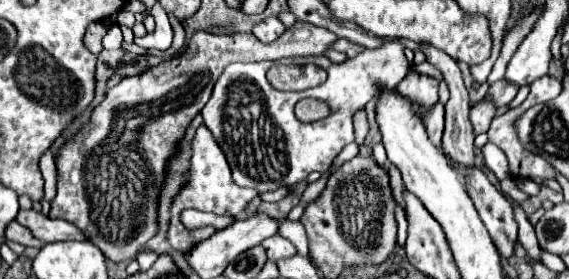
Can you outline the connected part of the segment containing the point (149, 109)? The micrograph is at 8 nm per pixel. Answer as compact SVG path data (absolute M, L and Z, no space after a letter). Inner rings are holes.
M296 22L288 28L276 42L264 44L254 34L236 32L236 34L210 34L210 32L196 32L186 48L186 54L180 58L162 60L156 66L146 68L144 72L124 78L118 86L114 86L102 104L92 108L90 120L84 128L78 130L76 136L66 140L66 144L58 150L56 162L56 196L50 202L50 218L62 218L82 230L82 234L96 244L104 256L112 262L124 262L138 254L138 250L158 234L158 198L164 186L168 160L178 152L180 140L184 138L186 128L190 126L192 118L206 106L210 100L212 88L222 74L222 70L230 62L262 62L262 60L282 60L290 56L310 56L310 54L324 54L328 46L336 40L332 32L326 28Z

